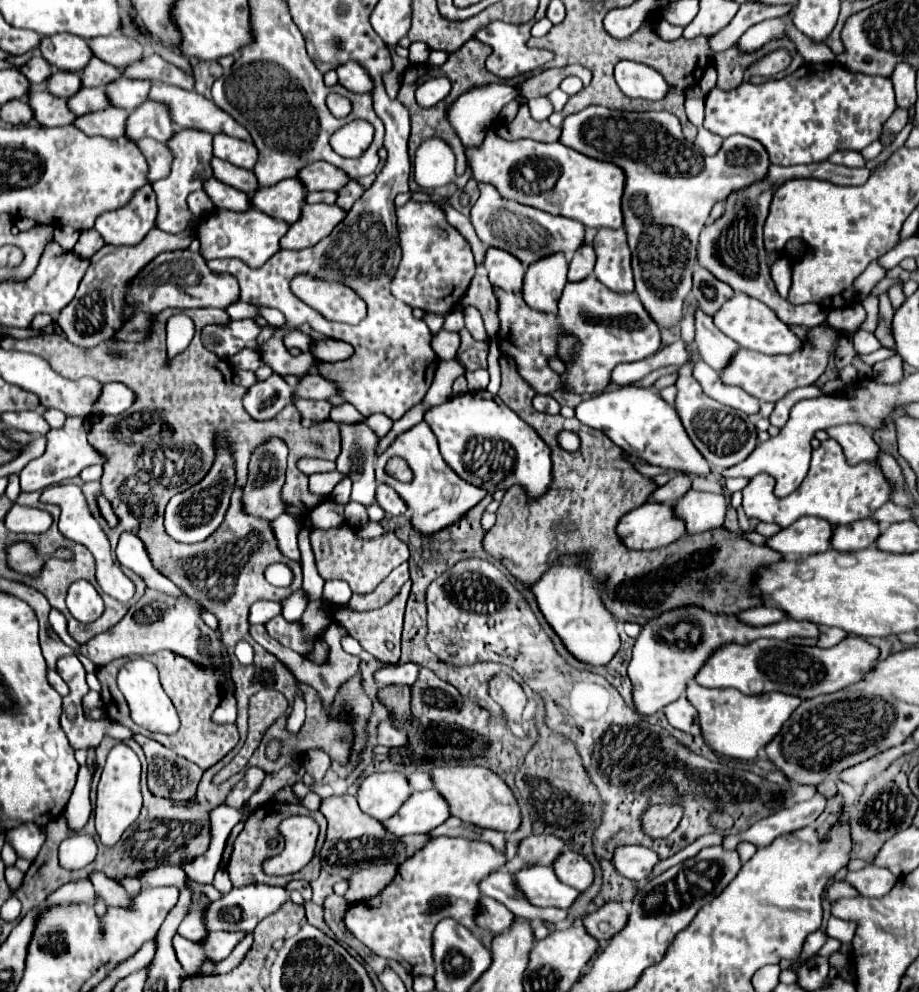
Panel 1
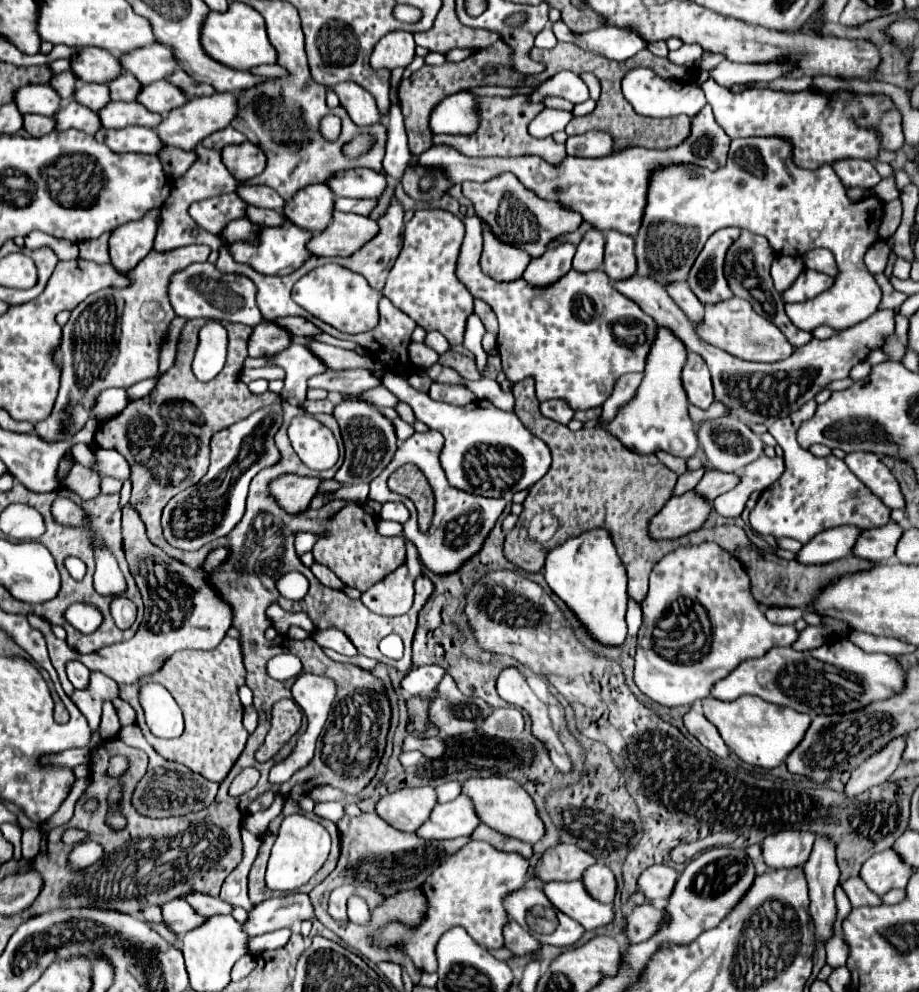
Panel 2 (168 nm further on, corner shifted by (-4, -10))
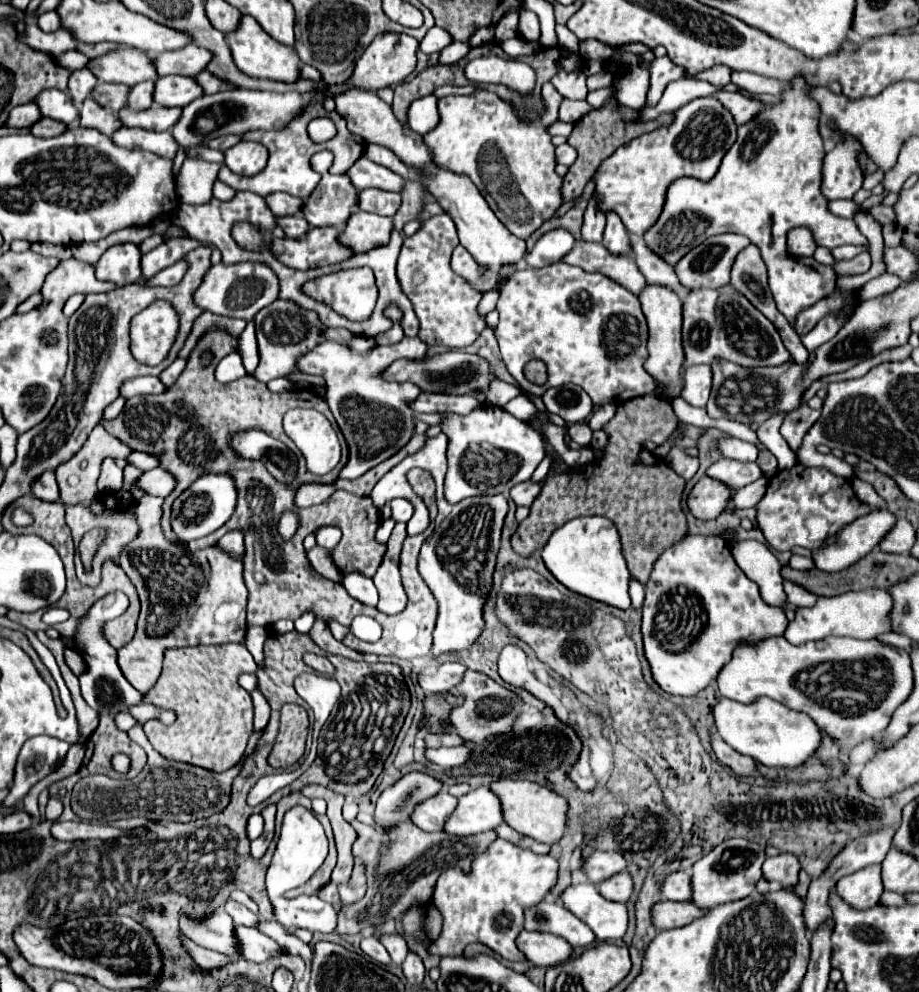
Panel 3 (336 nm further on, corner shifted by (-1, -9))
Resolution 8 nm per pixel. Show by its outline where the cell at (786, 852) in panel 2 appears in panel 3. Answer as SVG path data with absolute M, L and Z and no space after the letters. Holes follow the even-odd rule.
M779 853L775 857L765 859L763 875L769 881L779 881L783 887L793 887L797 883L801 863L793 853Z

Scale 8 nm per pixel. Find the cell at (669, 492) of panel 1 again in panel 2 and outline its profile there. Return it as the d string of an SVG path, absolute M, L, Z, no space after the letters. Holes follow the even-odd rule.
M712 468L712 470L706 470L704 478L696 486L696 492L702 494L708 502L712 502L720 494L732 490L738 482L740 482L740 474L726 474L726 472Z

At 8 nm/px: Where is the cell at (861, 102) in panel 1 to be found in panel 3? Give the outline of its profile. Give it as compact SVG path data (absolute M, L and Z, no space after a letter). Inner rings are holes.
M717 91L715 99L733 115L737 127L749 123L751 119L755 119L763 109L767 109L767 103L761 103L753 97L741 95L741 93L729 93L729 91Z

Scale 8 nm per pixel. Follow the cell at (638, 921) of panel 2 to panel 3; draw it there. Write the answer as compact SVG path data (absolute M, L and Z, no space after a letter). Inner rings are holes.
M659 901L651 907L651 923L657 931L685 927L693 919L701 917L705 911L691 903L675 903L675 901Z

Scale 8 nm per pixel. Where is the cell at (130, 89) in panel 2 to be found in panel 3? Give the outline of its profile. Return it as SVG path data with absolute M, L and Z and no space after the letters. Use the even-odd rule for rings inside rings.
M141 81L129 87L129 97L127 97L127 107L133 111L141 111L153 105L153 97L151 97L151 89L153 89L153 81Z

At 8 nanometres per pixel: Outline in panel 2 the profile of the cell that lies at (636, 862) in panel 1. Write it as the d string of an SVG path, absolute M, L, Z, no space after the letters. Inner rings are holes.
M650 866L638 878L640 892L652 902L666 902L674 890L674 882L678 880L678 872L670 866Z

